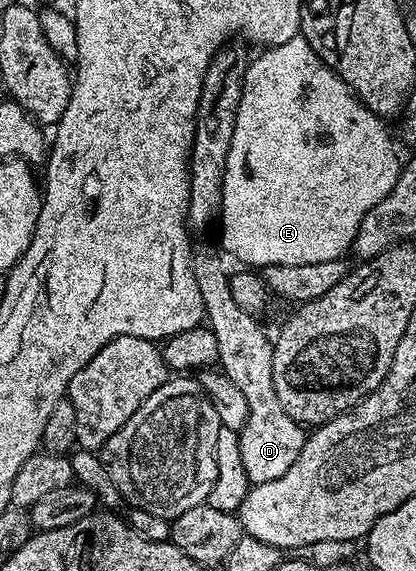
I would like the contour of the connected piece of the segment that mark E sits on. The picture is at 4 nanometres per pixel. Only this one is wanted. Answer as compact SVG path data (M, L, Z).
M298 34L291 41L283 41L283 45L278 47L271 47L260 52L262 55L250 62L248 69L245 71L245 84L243 85L243 93L241 100L237 106L237 116L235 117L235 133L231 137L231 149L227 153L227 165L225 166L225 176L223 177L223 205L221 206L221 214L219 216L219 227L221 223L221 247L220 250L226 256L234 255L238 259L238 264L248 265L253 269L260 269L267 265L311 265L315 261L331 261L332 259L339 259L344 256L346 252L352 248L355 241L355 233L359 229L359 225L363 221L363 217L367 217L367 213L371 209L375 209L375 205L379 205L379 201L383 201L383 197L387 197L387 193L391 193L391 189L397 180L397 172L399 170L399 159L393 156L393 143L389 140L389 131L386 124L383 122L381 116L377 115L371 109L367 109L362 105L361 100L350 91L347 84L345 84L340 77L335 74L328 65L315 53L315 49L311 49L311 45L305 40L305 36Z

